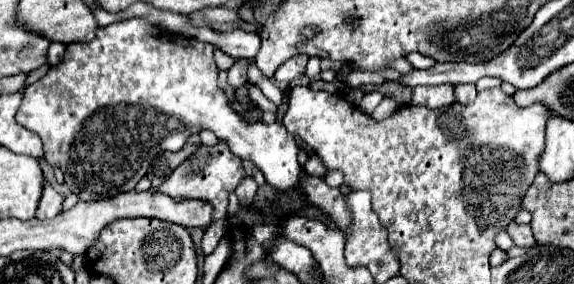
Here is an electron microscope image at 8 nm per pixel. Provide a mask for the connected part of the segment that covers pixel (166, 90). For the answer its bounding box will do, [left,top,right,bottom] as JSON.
[17,18,303,200]

